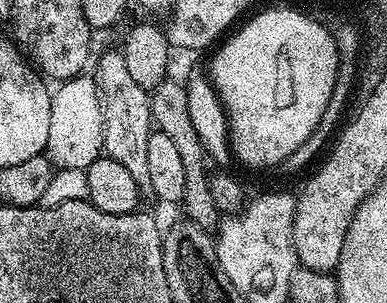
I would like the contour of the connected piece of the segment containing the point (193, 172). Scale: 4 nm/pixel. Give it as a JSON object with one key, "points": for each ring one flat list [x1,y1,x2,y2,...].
{"points":[[171,76,164,78,159,87,150,91,151,116,158,130,165,132,165,136,173,140,177,153,181,155,181,161,185,164,185,193,181,206,182,209,187,209,186,217,201,227,211,228,220,221,221,211,213,200,209,169,207,170,208,156,203,150,201,137,197,136,192,119,189,117,186,85,182,81,174,82,173,78]]}

